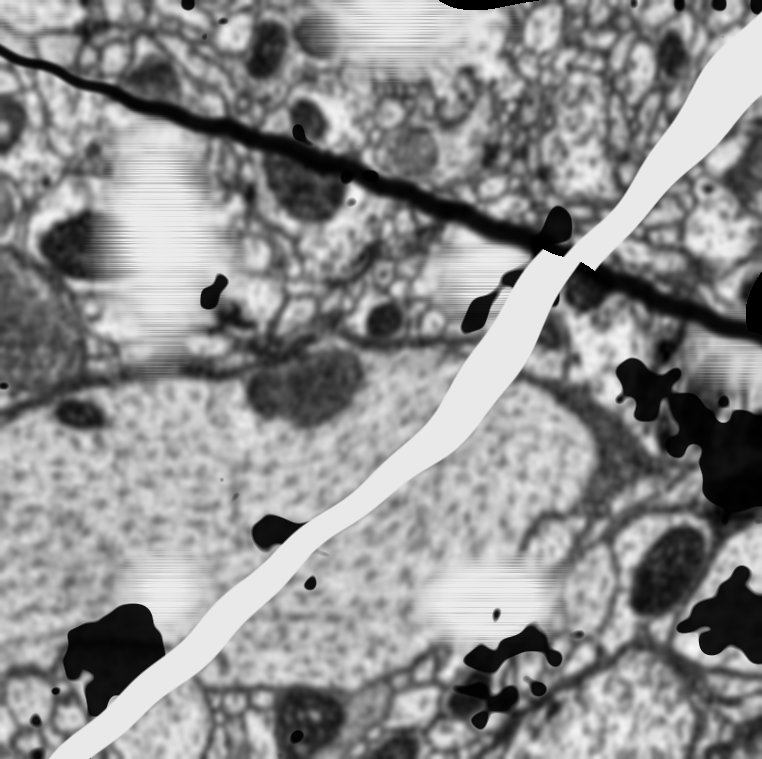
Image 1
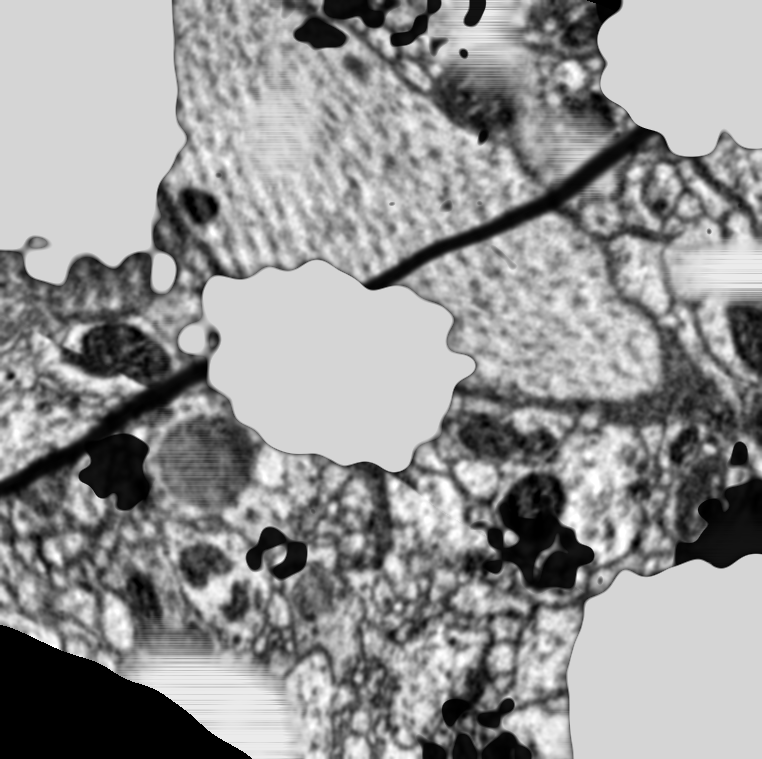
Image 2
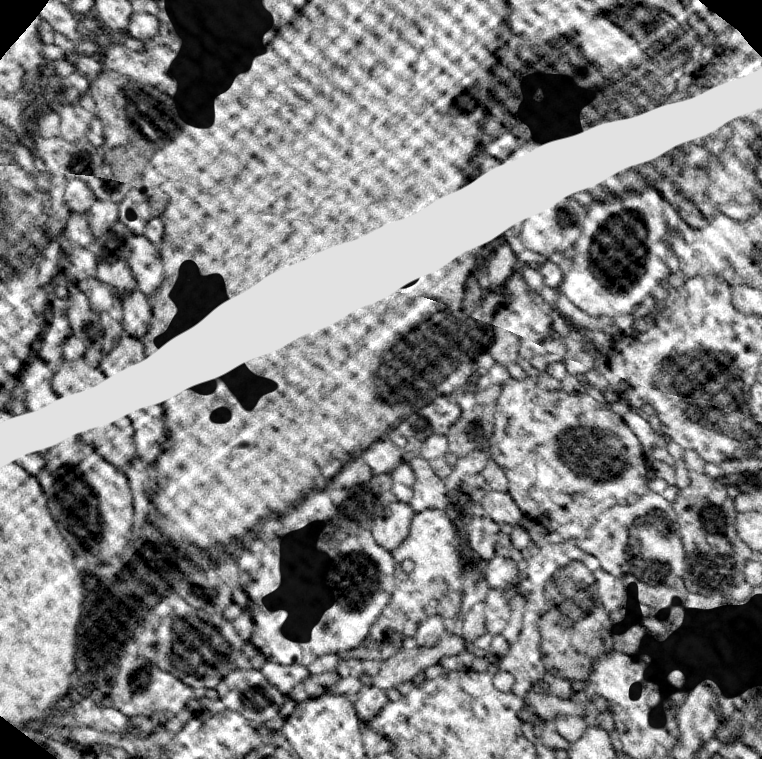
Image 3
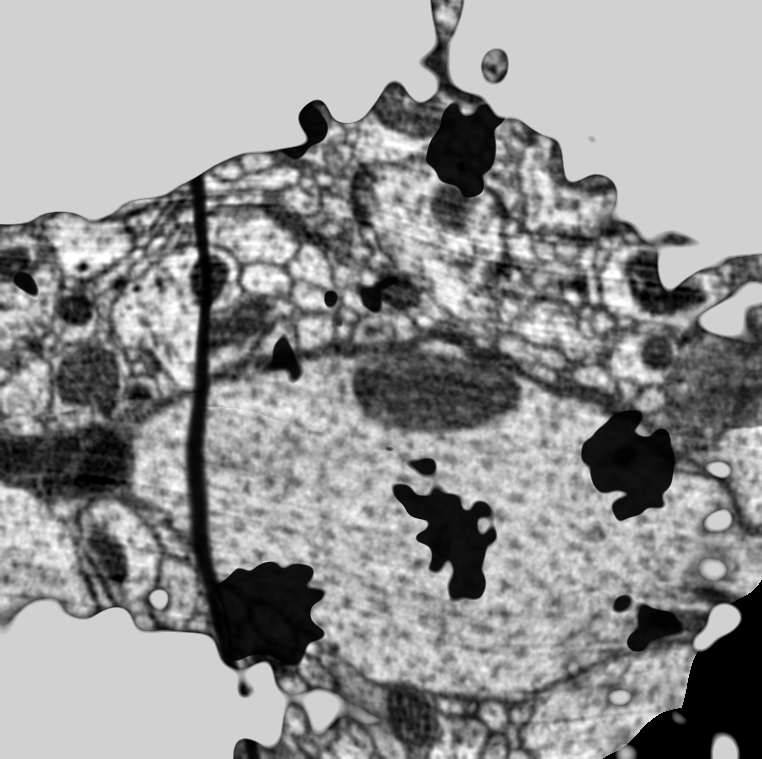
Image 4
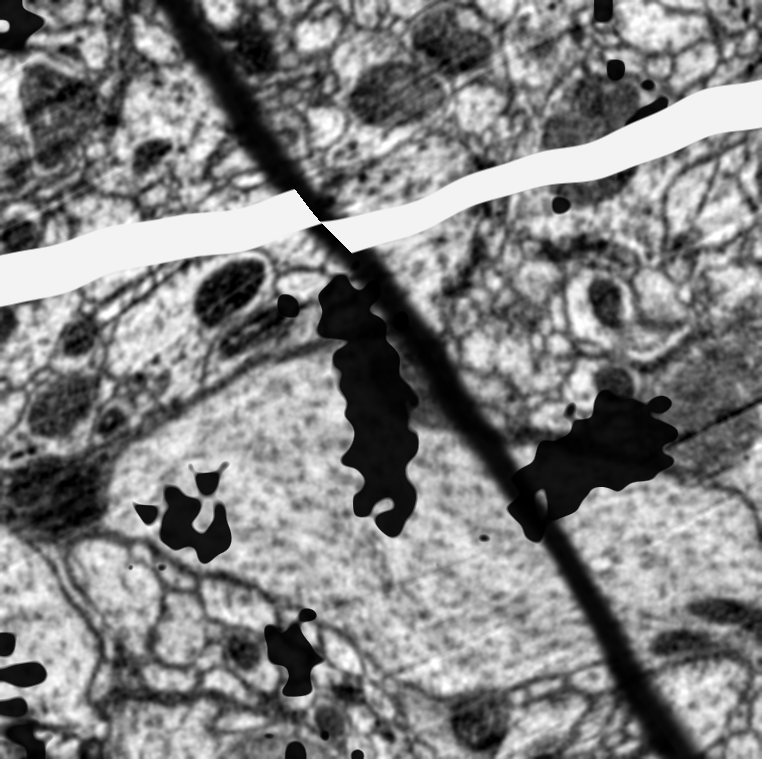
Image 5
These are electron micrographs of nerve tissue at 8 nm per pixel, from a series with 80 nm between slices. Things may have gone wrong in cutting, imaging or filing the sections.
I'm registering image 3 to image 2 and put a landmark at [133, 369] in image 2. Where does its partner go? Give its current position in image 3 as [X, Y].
[614, 262]

